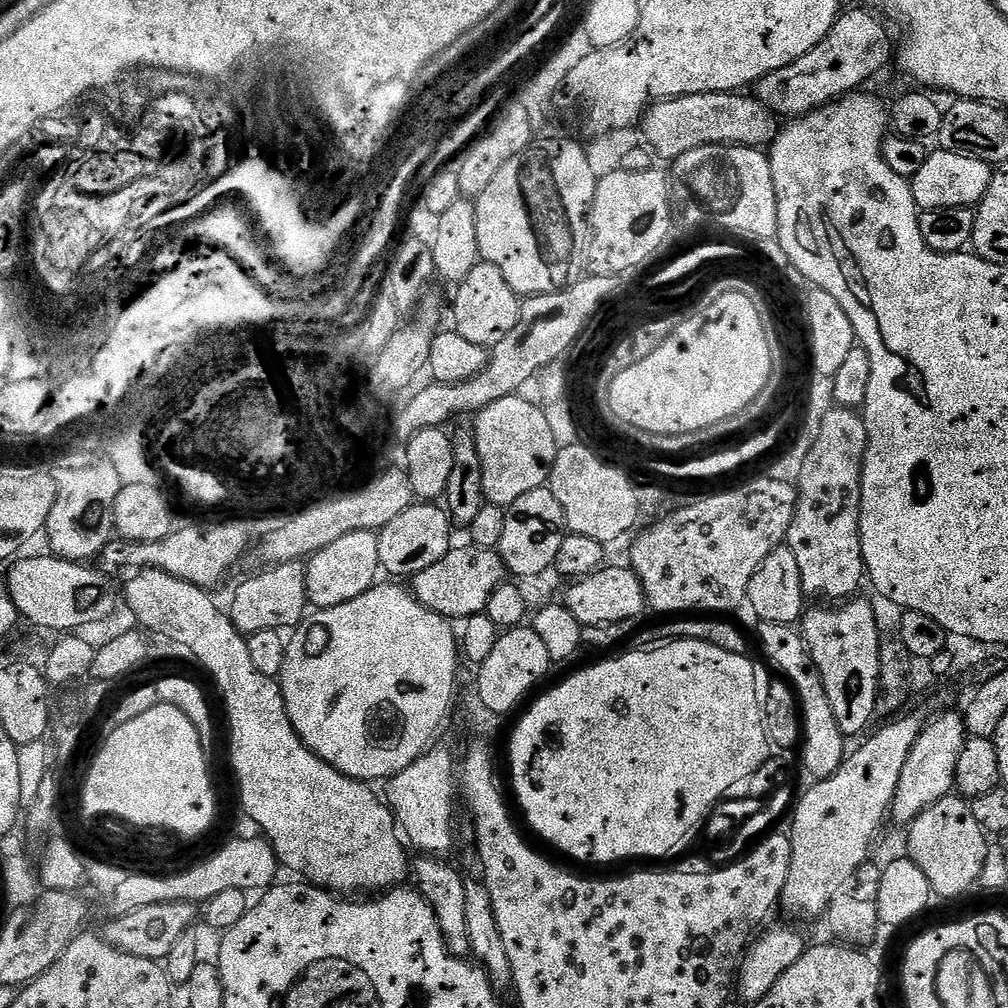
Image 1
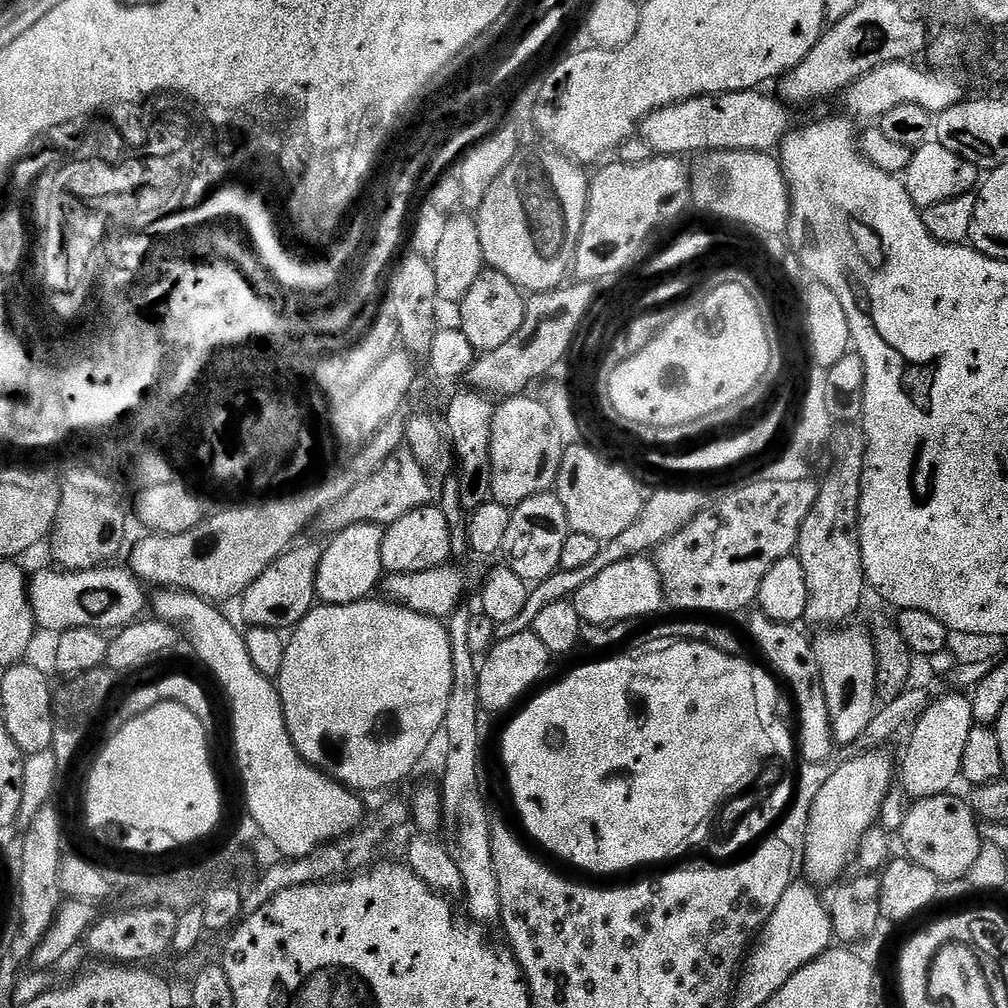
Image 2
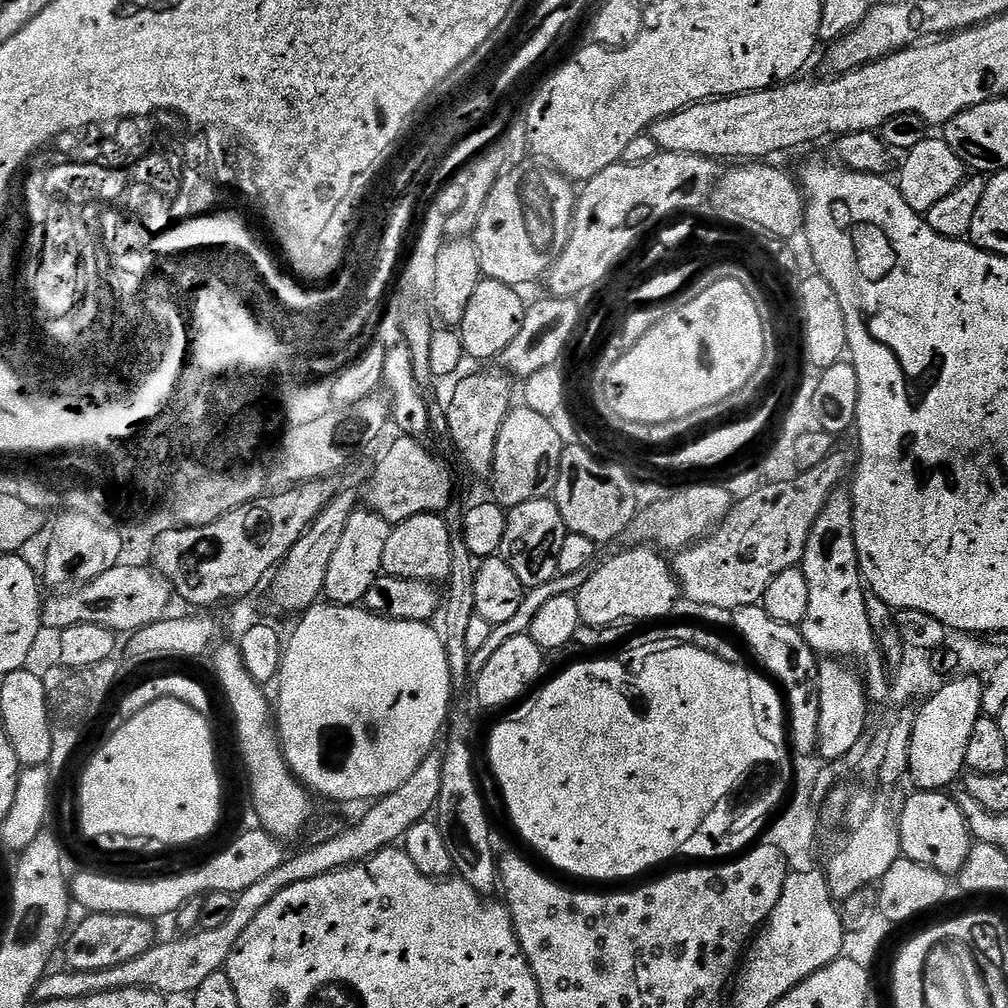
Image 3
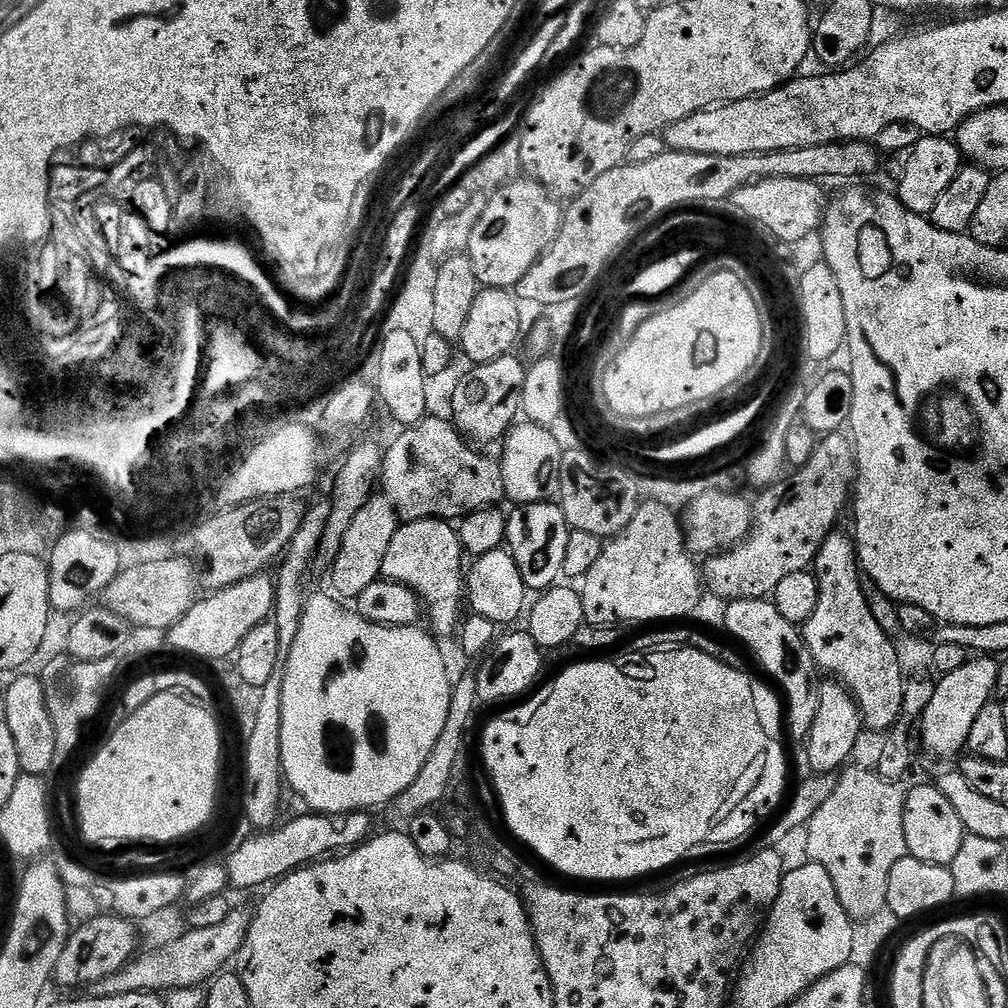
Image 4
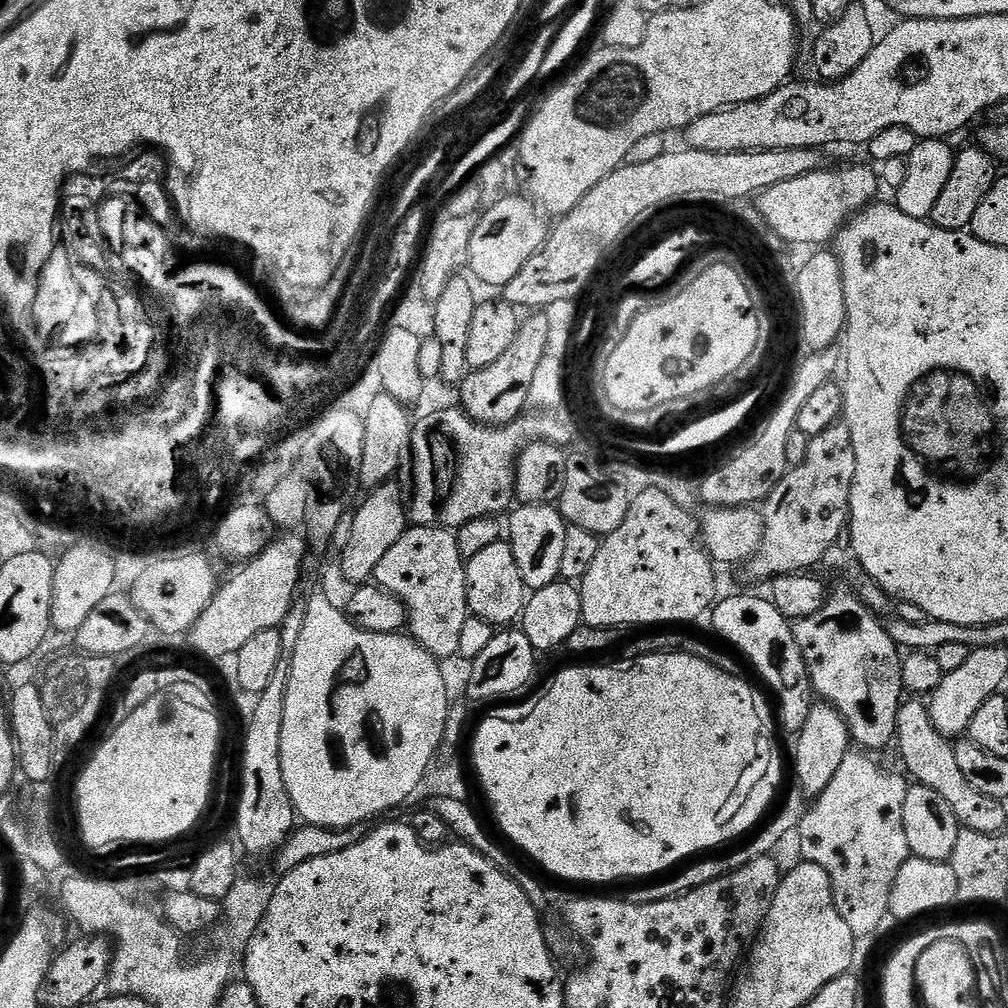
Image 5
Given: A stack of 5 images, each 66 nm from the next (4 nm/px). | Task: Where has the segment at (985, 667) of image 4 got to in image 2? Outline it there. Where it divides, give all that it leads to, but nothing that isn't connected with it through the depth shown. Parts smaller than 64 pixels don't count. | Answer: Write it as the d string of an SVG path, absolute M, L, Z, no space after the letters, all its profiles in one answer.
M949 694L934 701L921 714L911 729L908 749L904 752L904 761L898 764L898 780L904 783L906 791L913 801L942 796L953 791L956 780L961 779L962 753L966 751L966 742L970 739L970 730L974 726L972 701L964 694Z

